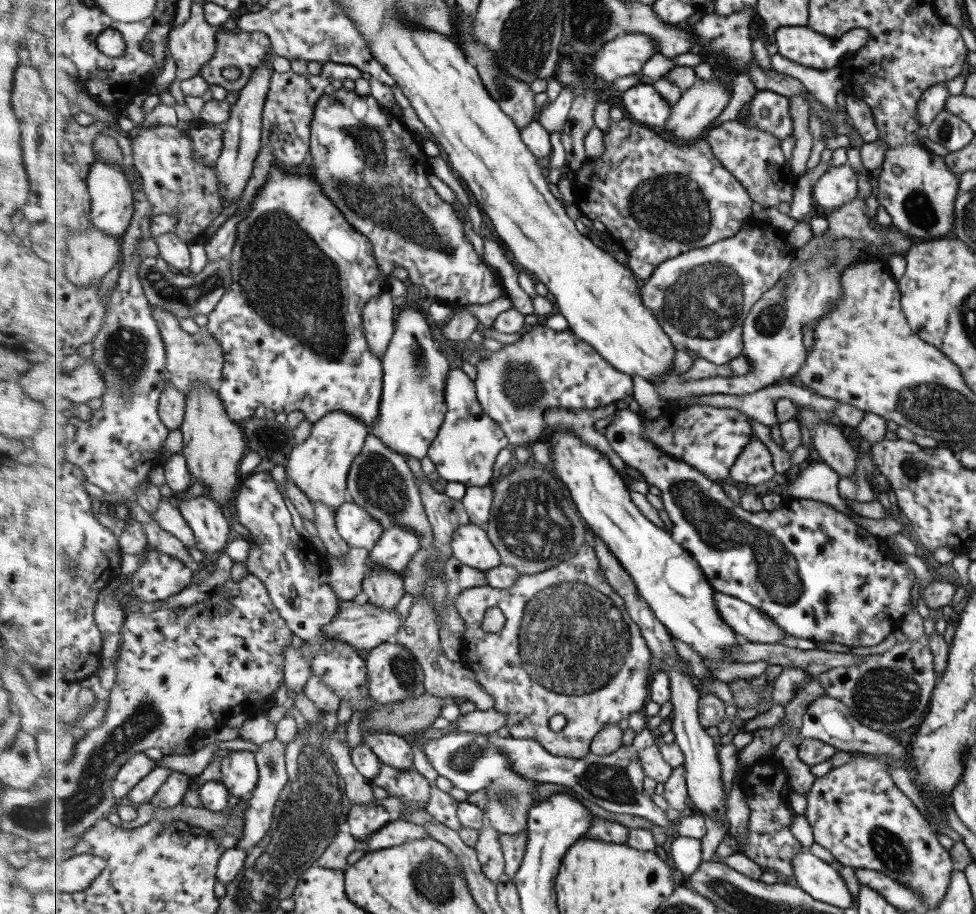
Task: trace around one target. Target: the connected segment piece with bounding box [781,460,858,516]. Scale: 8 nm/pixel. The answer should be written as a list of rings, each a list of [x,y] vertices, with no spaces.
[[[810,460],[796,479],[789,482],[785,494],[781,495],[786,501],[789,499],[813,500],[827,504],[845,515],[858,516],[847,510],[838,495],[837,481],[838,474],[829,465],[819,460]]]

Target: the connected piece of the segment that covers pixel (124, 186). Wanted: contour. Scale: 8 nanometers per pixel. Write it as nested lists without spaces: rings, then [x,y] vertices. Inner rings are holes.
[[[95,159],[91,163],[91,171],[89,171],[89,192],[92,199],[92,222],[96,228],[103,230],[106,234],[111,234],[123,241],[121,234],[128,232],[129,226],[132,224],[134,217],[134,192],[129,183],[129,178],[119,171],[117,167],[103,163],[99,159]]]

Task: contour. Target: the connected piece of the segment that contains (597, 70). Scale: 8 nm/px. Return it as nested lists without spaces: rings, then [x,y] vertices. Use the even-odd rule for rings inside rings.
[[[629,33],[619,36],[597,52],[591,62],[591,74],[604,85],[610,85],[615,78],[639,74],[655,54],[655,43],[649,35]]]

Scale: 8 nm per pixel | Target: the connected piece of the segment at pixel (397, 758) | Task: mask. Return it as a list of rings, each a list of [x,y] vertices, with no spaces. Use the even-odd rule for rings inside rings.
[[[361,731],[363,744],[371,748],[372,752],[380,758],[382,764],[393,766],[398,770],[413,770],[414,763],[412,744],[403,740],[397,734],[385,732]]]

